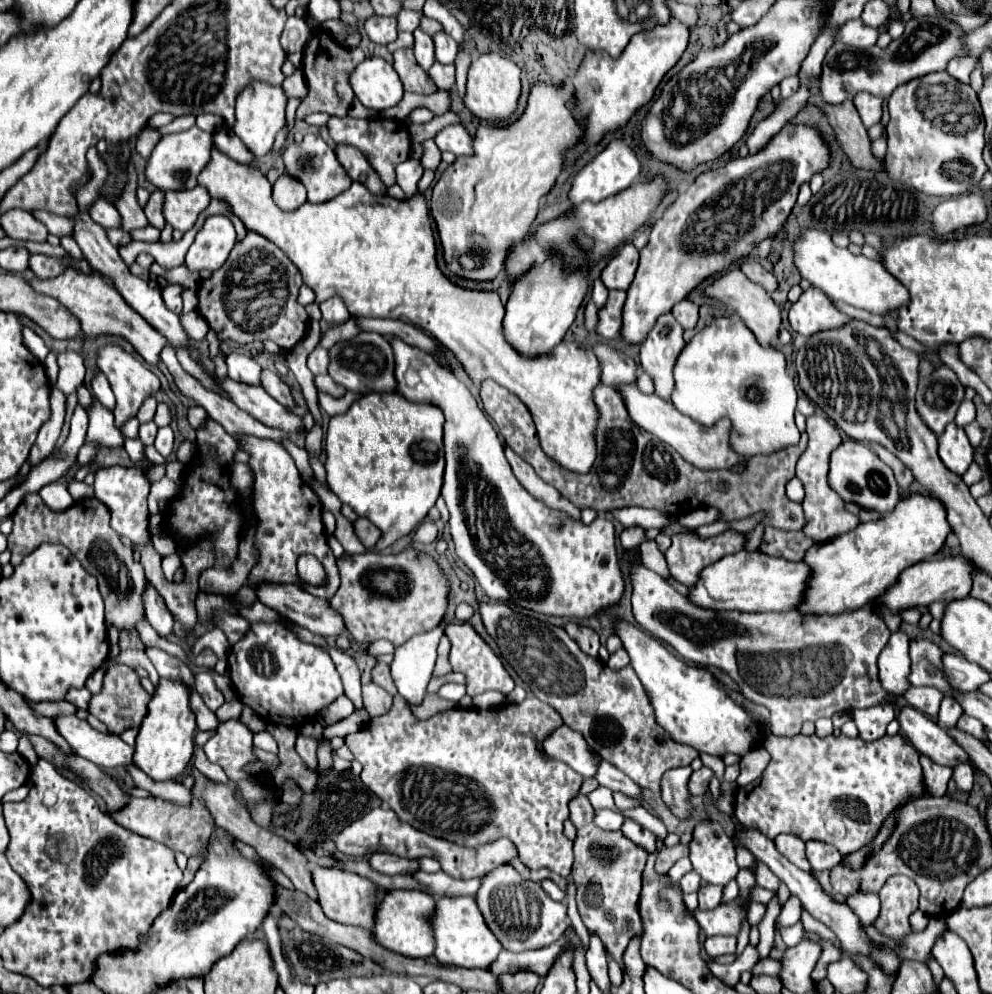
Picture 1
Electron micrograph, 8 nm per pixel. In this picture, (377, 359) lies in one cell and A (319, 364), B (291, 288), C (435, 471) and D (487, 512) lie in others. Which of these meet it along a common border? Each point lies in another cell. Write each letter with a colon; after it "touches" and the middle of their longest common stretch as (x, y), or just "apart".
A: touches (329, 361)
B: apart
C: touches (378, 392)
D: touches (394, 363)

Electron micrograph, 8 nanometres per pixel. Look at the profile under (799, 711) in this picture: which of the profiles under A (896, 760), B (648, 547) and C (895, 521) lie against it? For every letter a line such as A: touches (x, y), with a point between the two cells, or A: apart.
A: touches (784, 736)
B: touches (653, 571)
C: touches (834, 614)

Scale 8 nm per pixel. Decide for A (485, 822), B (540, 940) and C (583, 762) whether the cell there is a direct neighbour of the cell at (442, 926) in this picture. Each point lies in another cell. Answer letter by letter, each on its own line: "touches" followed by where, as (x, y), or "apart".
A: apart
B: touches (487, 924)
C: apart

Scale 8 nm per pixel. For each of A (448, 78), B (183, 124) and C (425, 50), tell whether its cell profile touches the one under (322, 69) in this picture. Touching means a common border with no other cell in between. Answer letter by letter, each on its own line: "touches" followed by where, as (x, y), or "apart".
A: apart
B: apart
C: apart

